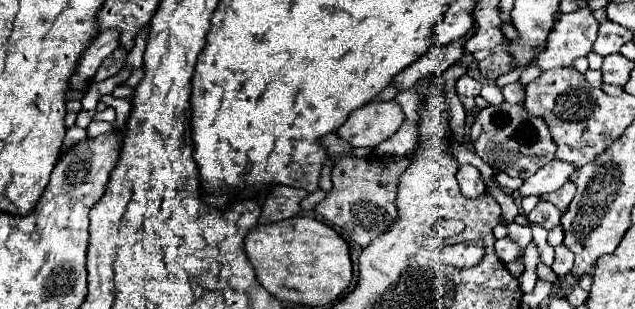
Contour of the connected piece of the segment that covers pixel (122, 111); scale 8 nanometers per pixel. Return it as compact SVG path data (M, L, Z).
M102 96L102 100L112 106L116 110L116 122L118 128L124 128L126 120L128 120L128 112L130 112L130 98L122 98L122 100L114 100L112 96Z

